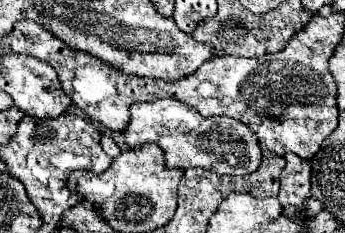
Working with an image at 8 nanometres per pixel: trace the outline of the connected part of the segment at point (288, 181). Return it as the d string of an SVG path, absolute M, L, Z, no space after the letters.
M285 155L285 167L281 175L281 189L279 189L279 201L283 207L295 205L301 215L303 211L303 201L311 195L311 165L309 161L299 159L297 155Z

